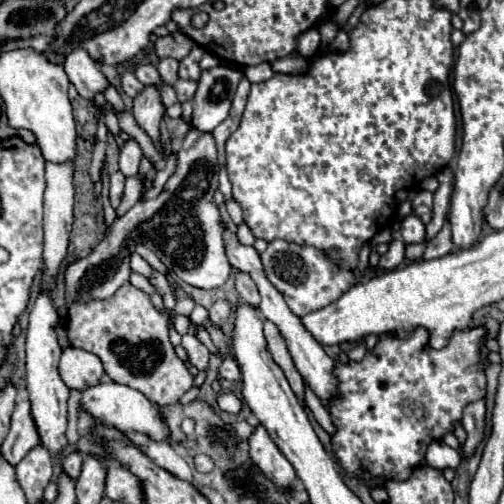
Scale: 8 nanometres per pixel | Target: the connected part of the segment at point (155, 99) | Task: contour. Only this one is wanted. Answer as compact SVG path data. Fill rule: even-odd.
M147 84L135 98L133 98L133 116L137 124L153 138L157 148L161 150L159 144L159 122L165 114L165 106L161 104L161 94L159 88L153 84Z

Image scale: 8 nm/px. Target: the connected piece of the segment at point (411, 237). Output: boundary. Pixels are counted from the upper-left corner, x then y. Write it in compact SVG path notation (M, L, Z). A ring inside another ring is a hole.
M409 214L401 220L401 236L407 244L423 242L425 240L425 224L415 214Z

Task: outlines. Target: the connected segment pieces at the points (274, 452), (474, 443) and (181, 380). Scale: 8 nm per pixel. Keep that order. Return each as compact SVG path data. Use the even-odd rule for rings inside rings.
M257 424L249 436L249 458L253 464L263 472L273 476L273 482L281 490L289 490L291 482L295 480L295 470L291 462L283 456L283 452L277 448L277 444L271 440L267 430Z
M473 402L463 410L463 428L467 430L467 442L461 448L461 454L465 458L471 458L475 448L483 442L485 438L485 402Z
M127 282L107 300L73 304L67 312L67 334L71 346L101 358L113 382L143 392L147 400L155 404L175 404L193 386L193 374L173 350L169 340L169 318L177 314L189 316L193 308L193 298L181 296L173 312L157 312L149 296Z

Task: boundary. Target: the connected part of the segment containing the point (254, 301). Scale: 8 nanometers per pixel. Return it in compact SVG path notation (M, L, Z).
M243 272L237 274L235 288L237 288L237 292L239 292L239 296L245 304L251 304L253 308L259 308L259 300L261 300L259 290L255 288L255 282L247 274L243 274Z

